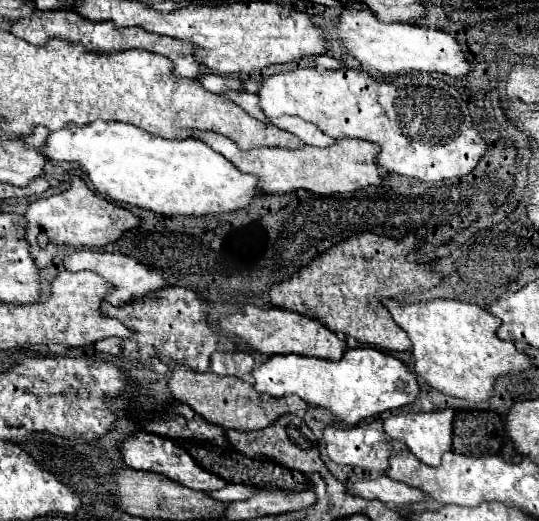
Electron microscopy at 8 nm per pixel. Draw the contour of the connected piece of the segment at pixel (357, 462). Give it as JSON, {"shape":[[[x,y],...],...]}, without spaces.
{"shape":[[[380,420],[372,422],[362,422],[352,428],[342,428],[342,426],[326,426],[324,430],[324,440],[326,440],[326,450],[332,462],[338,464],[348,464],[348,466],[360,466],[362,470],[370,474],[386,474],[388,472],[388,460],[394,454],[404,454],[408,452],[408,446],[400,440],[388,438],[388,434],[382,428]]]}

